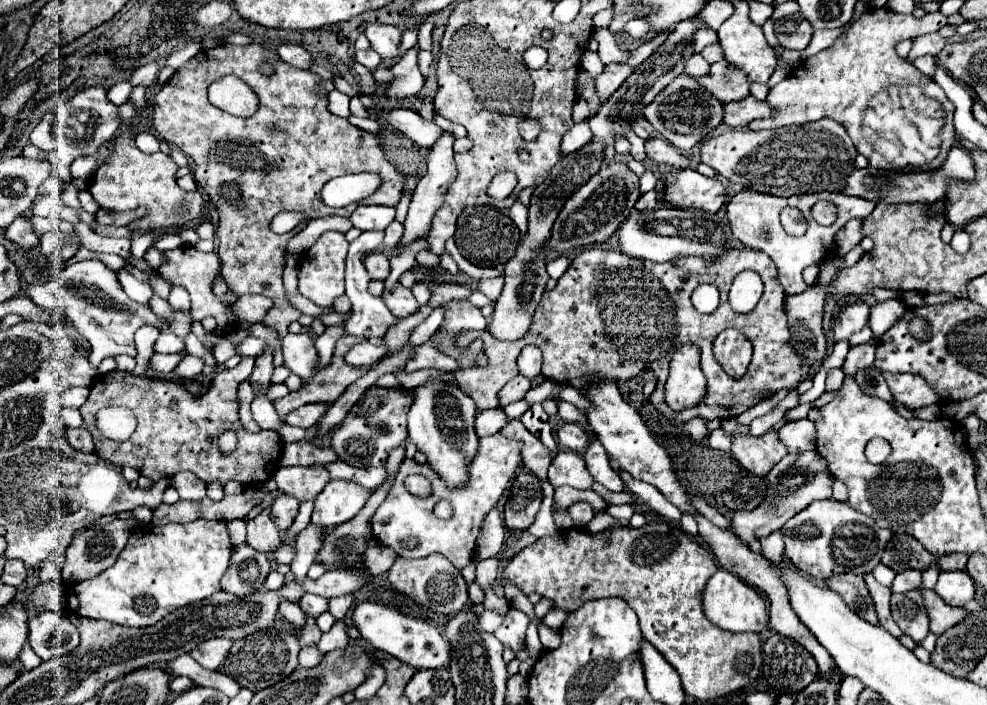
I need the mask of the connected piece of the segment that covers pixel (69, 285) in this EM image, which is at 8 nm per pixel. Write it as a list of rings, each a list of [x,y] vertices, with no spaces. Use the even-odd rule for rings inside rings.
[[[101,261],[73,263],[67,269],[63,269],[63,277],[57,277],[51,283],[45,283],[45,285],[27,287],[27,295],[31,297],[31,301],[35,305],[49,309],[49,311],[59,311],[73,323],[73,327],[91,345],[89,363],[93,367],[99,367],[99,363],[105,357],[113,357],[113,355],[119,355],[119,353],[135,357],[137,351],[135,351],[133,335],[141,325],[155,325],[161,331],[169,329],[175,335],[179,335],[181,339],[185,339],[185,335],[189,333],[189,327],[193,323],[191,315],[181,313],[181,311],[175,313],[175,317],[171,319],[169,325],[163,323],[161,319],[157,319],[147,305],[141,305],[141,303],[129,299],[129,295],[119,285],[115,271],[109,269],[107,265],[103,265]]]

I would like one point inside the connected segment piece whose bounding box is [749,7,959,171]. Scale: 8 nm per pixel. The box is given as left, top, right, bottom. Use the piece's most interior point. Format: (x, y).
(901, 123)

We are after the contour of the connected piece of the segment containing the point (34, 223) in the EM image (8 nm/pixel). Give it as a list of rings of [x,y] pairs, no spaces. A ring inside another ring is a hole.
[[[29,217],[29,223],[33,227],[33,231],[41,237],[45,235],[47,231],[51,231],[51,221],[49,219],[43,219],[43,217]]]

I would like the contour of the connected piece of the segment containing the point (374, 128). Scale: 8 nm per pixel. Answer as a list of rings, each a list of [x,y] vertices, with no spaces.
[[[351,115],[347,120],[354,126],[373,134],[377,134],[382,129],[381,125],[376,120],[372,120],[369,117],[359,118]]]

